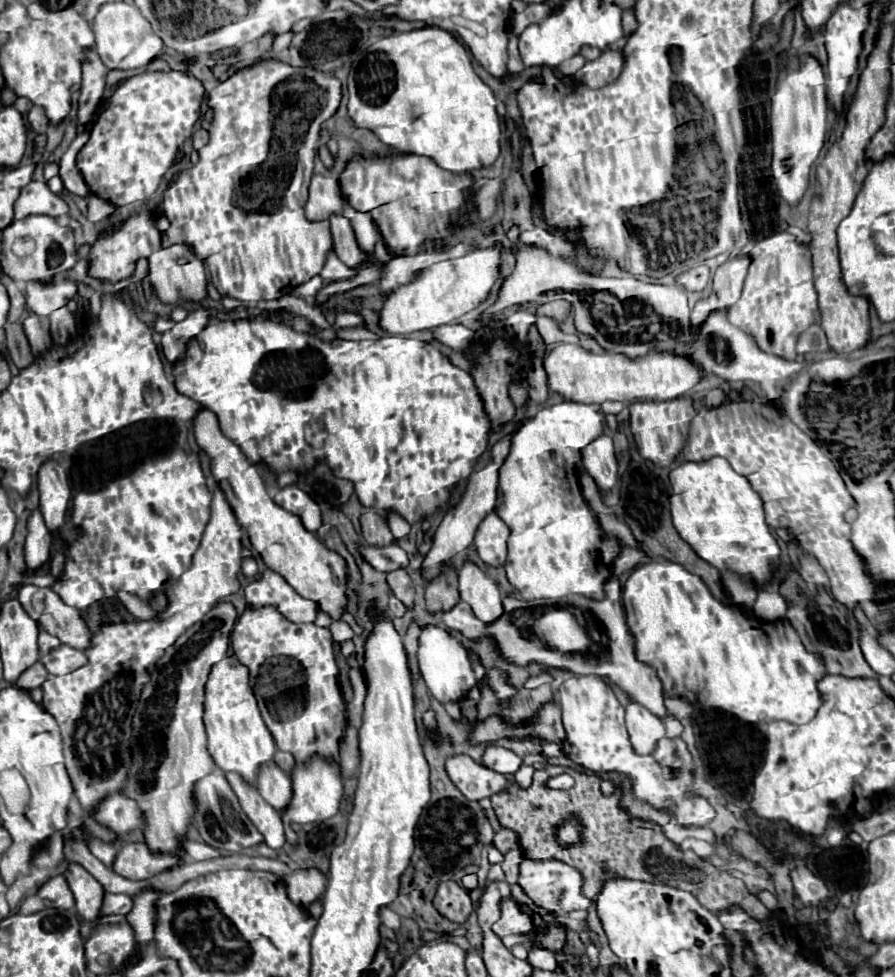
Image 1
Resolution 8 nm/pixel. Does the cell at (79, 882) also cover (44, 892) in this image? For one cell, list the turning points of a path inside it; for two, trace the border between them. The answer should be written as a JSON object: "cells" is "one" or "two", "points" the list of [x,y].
{"cells":"two","points":[[62,873],[66,877],[67,883],[70,885],[70,890],[74,895],[75,909]]}

